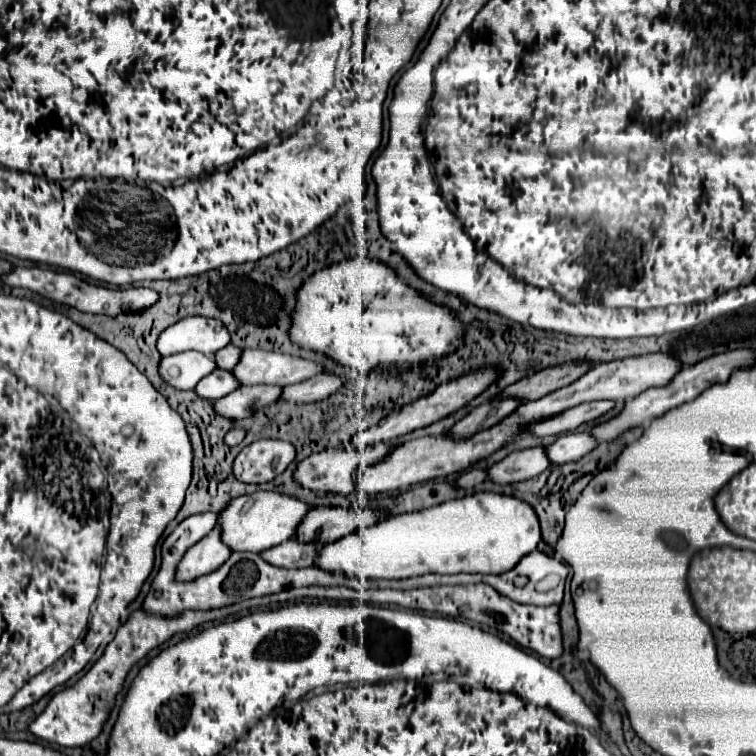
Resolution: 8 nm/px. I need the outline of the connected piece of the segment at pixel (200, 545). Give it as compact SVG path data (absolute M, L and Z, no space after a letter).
M213 528L201 542L197 542L189 552L185 552L181 562L177 564L175 578L179 582L197 580L199 576L217 570L229 558L229 554L229 548L221 542L221 532Z

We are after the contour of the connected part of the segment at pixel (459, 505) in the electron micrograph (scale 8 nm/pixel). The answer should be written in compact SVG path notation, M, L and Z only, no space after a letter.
M477 492L477 494L465 496L465 498L443 502L443 504L433 506L433 508L401 514L401 518L389 516L389 526L385 526L385 538L389 538L389 554L385 554L385 580L401 580L401 574L411 574L413 578L421 576L421 574L459 574L459 572L467 572L467 574L473 574L473 572L479 572L479 574L503 574L503 572L511 570L525 554L537 550L537 544L541 542L541 530L539 530L537 514L533 512L533 508L527 502L523 502L523 500L515 498L515 496L503 496L503 494L495 494L495 492Z

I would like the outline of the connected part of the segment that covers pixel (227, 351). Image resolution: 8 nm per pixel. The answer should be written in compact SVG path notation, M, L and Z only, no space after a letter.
M225 346L223 350L219 350L217 354L215 354L215 362L217 362L217 368L223 368L223 370L231 370L237 362L239 362L239 354L241 354L241 350L239 348L235 348L235 346Z

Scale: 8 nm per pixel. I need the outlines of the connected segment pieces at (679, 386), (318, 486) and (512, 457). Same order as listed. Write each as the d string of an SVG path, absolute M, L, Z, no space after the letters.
M733 350L733 352L725 352L725 354L717 354L711 358L705 358L693 366L685 366L685 370L681 368L681 372L675 374L675 378L667 384L667 386L659 386L659 388L649 388L645 392L641 392L637 398L633 398L631 402L625 404L625 408L611 420L593 426L589 432L593 434L593 438L597 438L597 442L611 442L615 438L619 438L623 432L635 428L635 426L643 426L655 418L659 418L661 414L665 414L671 408L677 408L685 402L691 402L693 398L697 398L703 390L707 390L709 386L713 386L715 382L725 382L729 378L729 374L739 366L751 366L755 362L755 354L751 350Z
M387 444L381 446L373 446L367 452L359 454L355 450L343 450L343 448L329 448L317 454L311 454L309 458L301 460L293 472L293 478L297 484L301 484L303 488L309 488L313 492L327 492L327 494L341 494L347 496L355 490L355 472L357 468L365 468L371 466L375 462L379 462L385 454L389 452Z
M527 448L521 452L511 452L501 462L489 466L487 480L495 484L515 484L539 476L549 466L545 448Z

